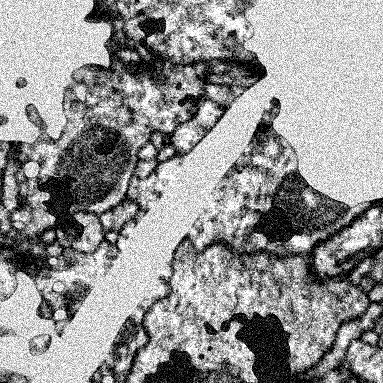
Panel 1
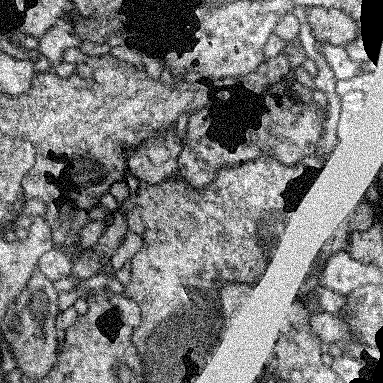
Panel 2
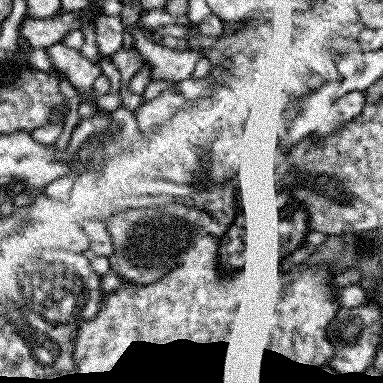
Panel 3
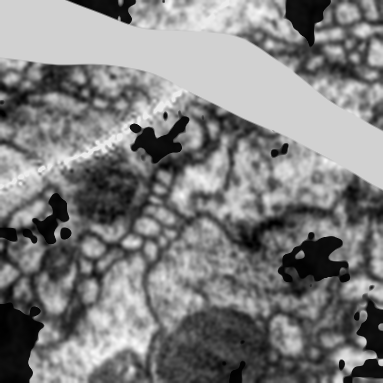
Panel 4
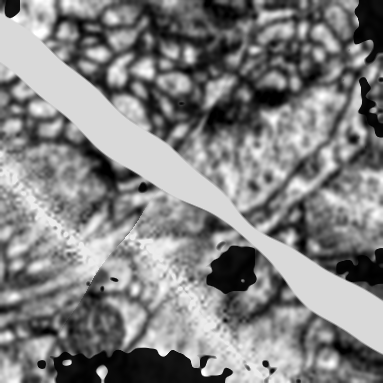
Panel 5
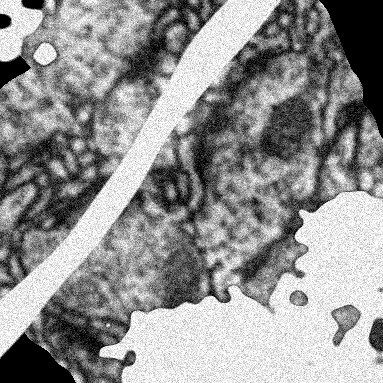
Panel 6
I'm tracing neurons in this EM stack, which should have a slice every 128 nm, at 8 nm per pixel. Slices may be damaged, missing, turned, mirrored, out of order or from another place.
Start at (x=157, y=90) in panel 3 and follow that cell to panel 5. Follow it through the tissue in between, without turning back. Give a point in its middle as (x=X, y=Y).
(x=251, y=64)

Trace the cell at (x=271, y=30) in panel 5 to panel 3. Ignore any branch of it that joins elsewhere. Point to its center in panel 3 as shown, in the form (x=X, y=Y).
(x=170, y=66)

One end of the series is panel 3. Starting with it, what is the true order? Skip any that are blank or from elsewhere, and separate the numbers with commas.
3, 5, 6, 1, 4, 2

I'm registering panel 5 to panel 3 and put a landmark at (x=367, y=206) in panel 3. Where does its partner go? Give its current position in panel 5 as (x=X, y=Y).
(x=349, y=244)

